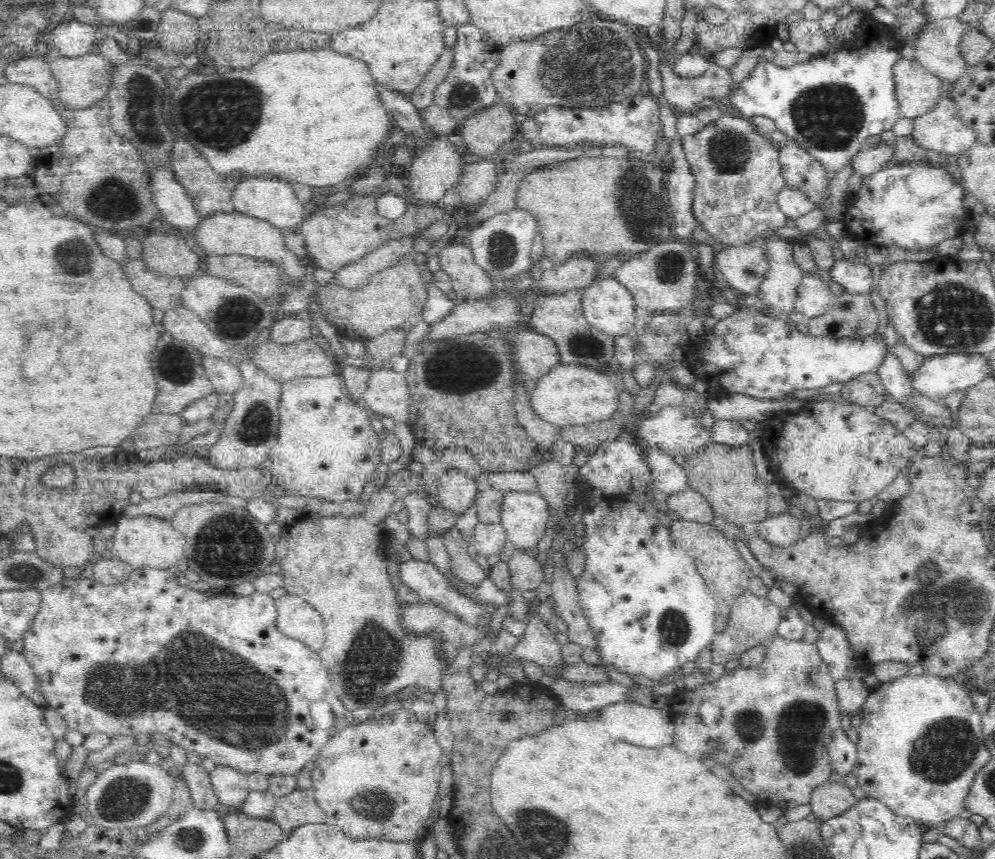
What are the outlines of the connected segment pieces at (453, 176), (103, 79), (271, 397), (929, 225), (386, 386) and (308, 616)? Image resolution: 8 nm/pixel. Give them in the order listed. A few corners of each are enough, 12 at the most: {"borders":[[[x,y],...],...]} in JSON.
{"borders":[[[432,135],[406,179],[419,202],[441,204],[467,155]],[[54,54],[55,102],[84,110],[106,99],[114,64]],[[253,359],[210,446],[223,470],[262,467],[278,436],[281,383]],[[942,167],[866,175],[842,222],[862,242],[918,251],[971,223]],[[383,364],[361,404],[379,418],[408,423],[405,374]],[[299,596],[275,600],[276,628],[320,652],[325,626]]]}

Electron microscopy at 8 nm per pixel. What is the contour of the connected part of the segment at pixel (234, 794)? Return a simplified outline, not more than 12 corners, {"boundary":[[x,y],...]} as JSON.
{"boundary":[[216,765],[209,777],[223,811],[252,791],[246,775]]}

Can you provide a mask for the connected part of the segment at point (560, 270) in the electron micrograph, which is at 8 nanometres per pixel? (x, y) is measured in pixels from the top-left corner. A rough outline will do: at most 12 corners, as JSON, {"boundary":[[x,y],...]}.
{"boundary":[[569,256],[541,271],[528,289],[535,297],[583,290],[596,280],[588,256]]}

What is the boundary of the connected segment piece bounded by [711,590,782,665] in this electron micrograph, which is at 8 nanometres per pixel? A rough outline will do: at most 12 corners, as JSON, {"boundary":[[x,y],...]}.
{"boundary":[[743,592],[711,642],[714,664],[736,660],[777,634],[781,609]]}

